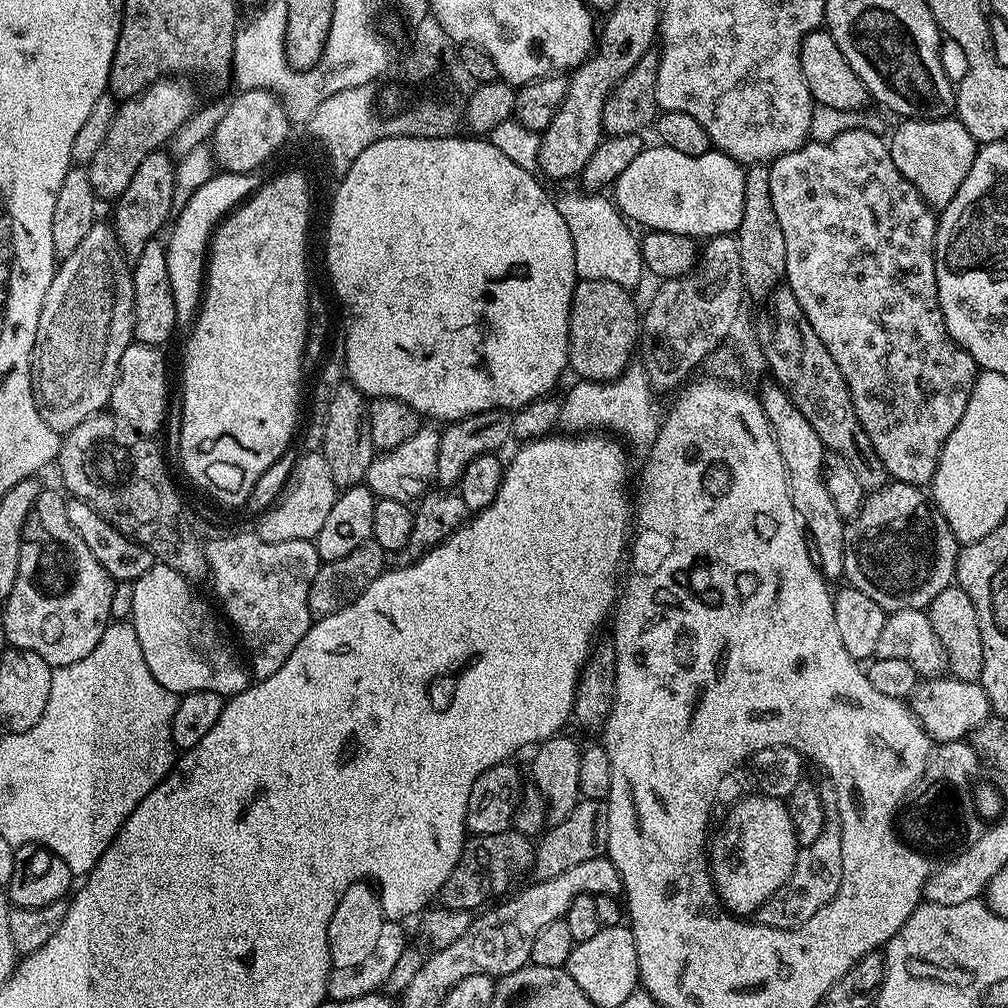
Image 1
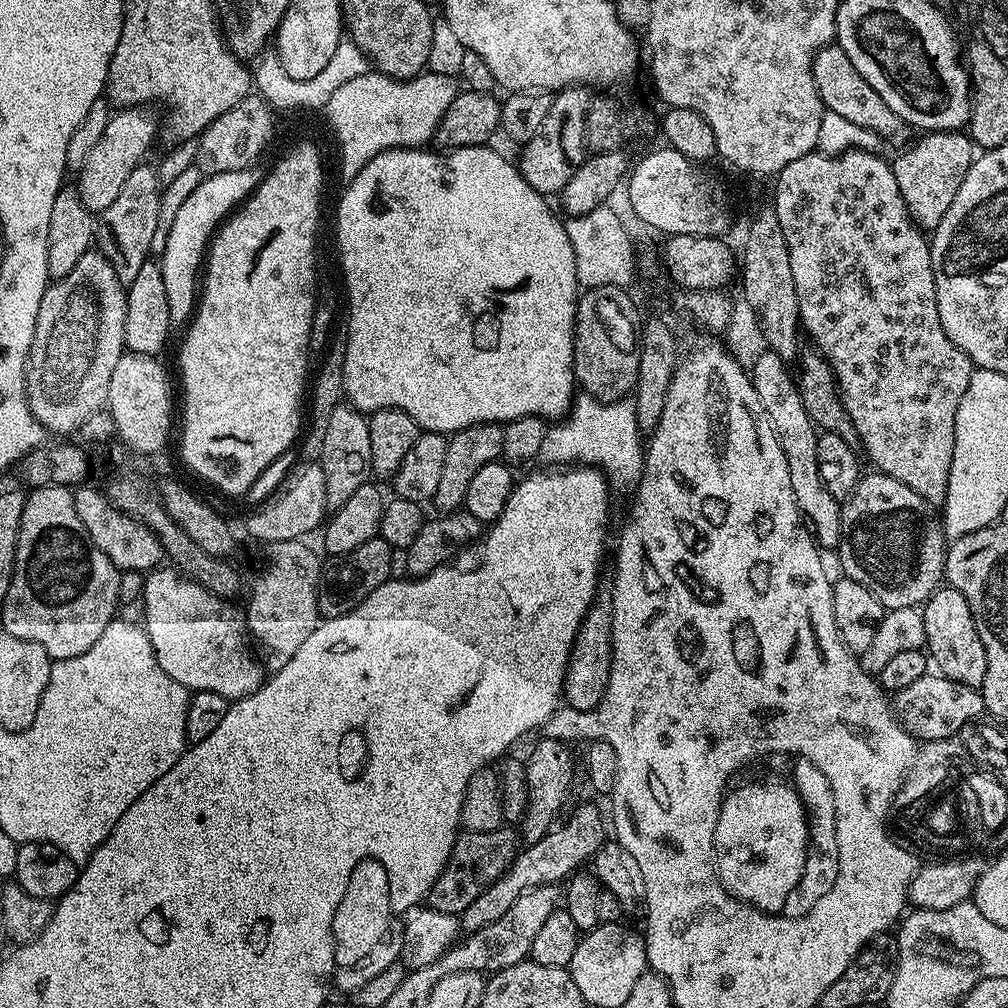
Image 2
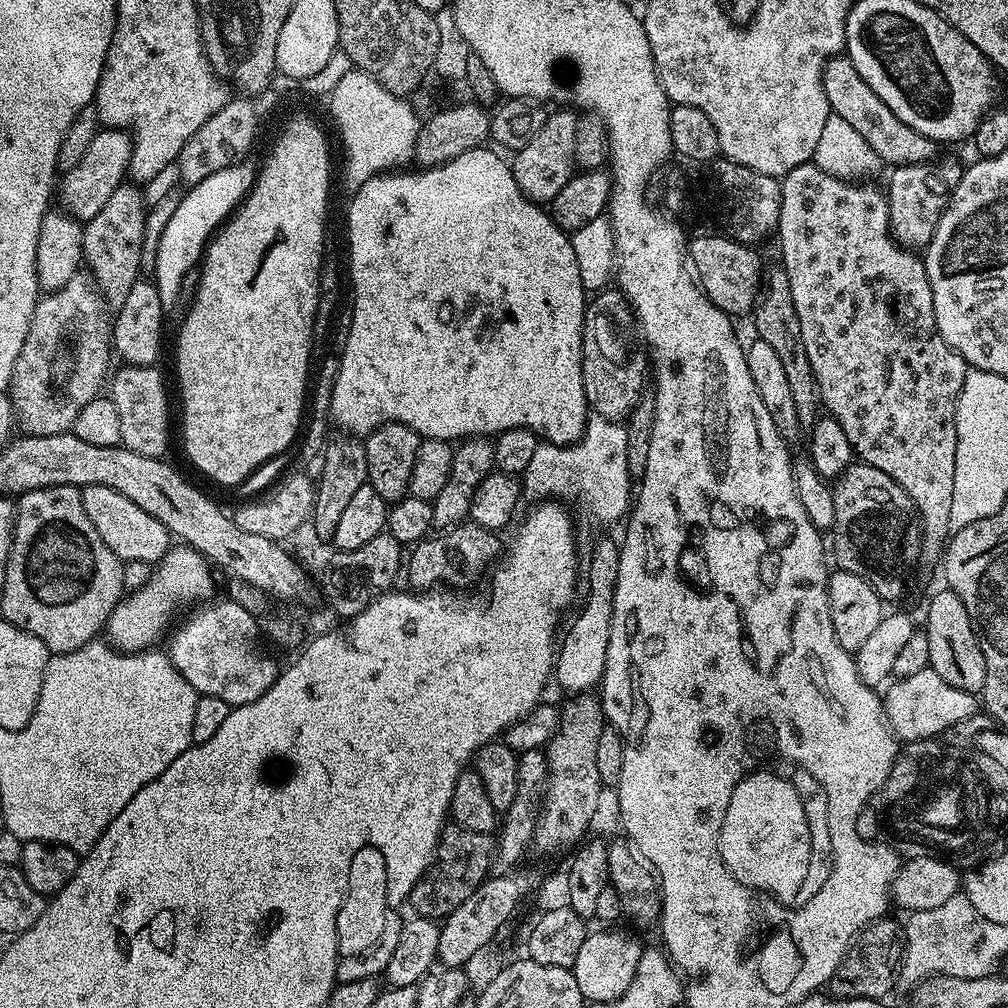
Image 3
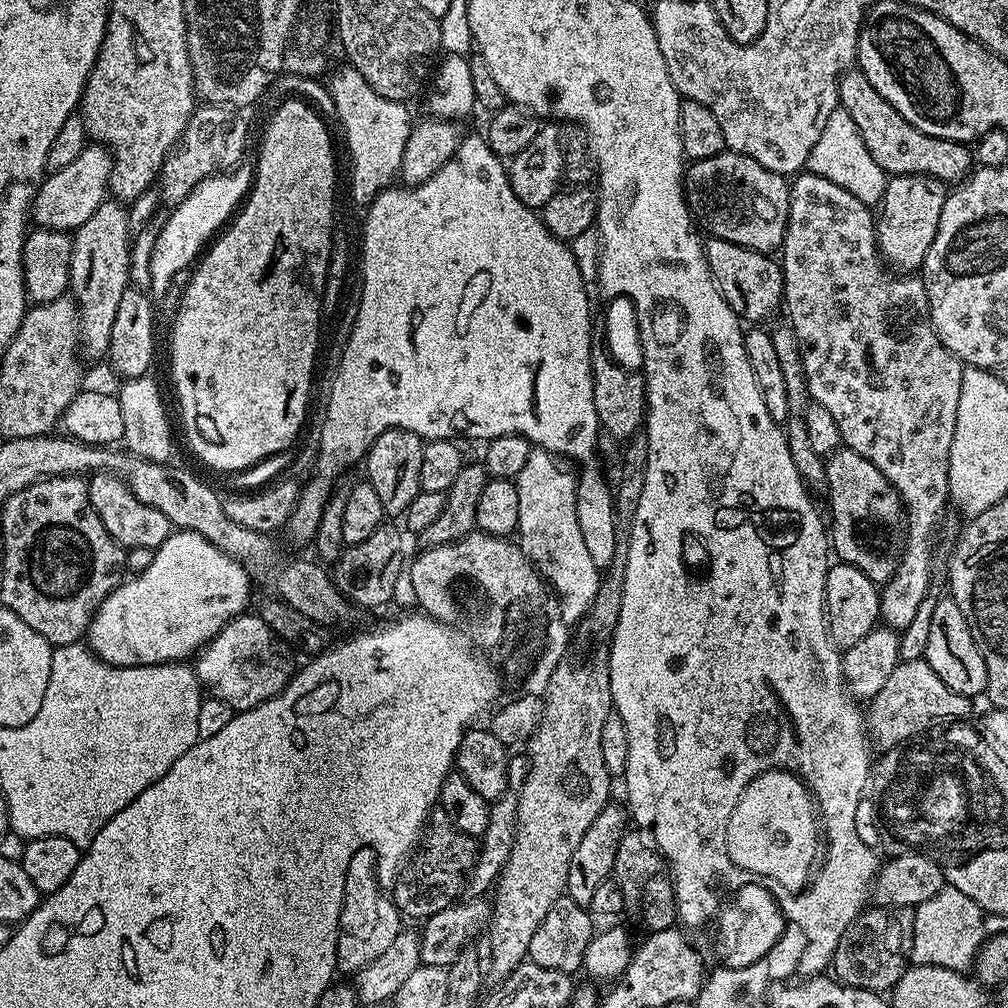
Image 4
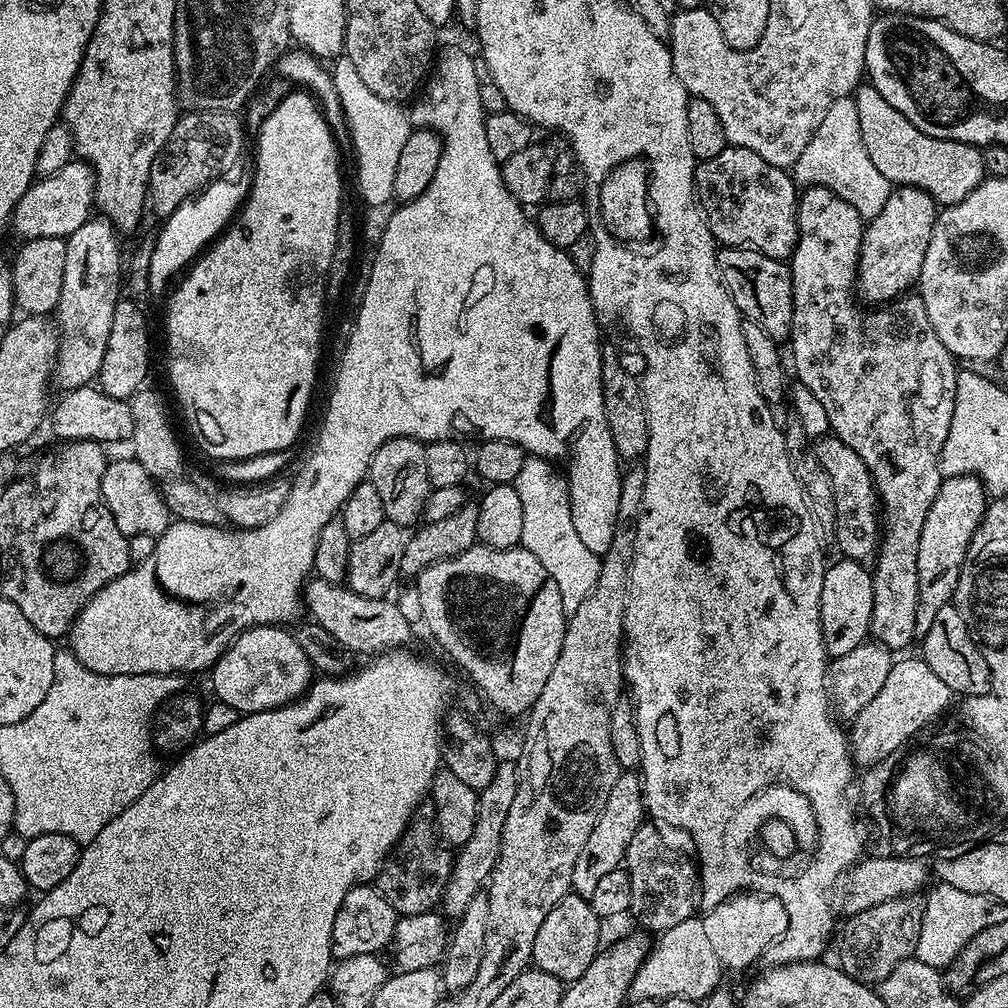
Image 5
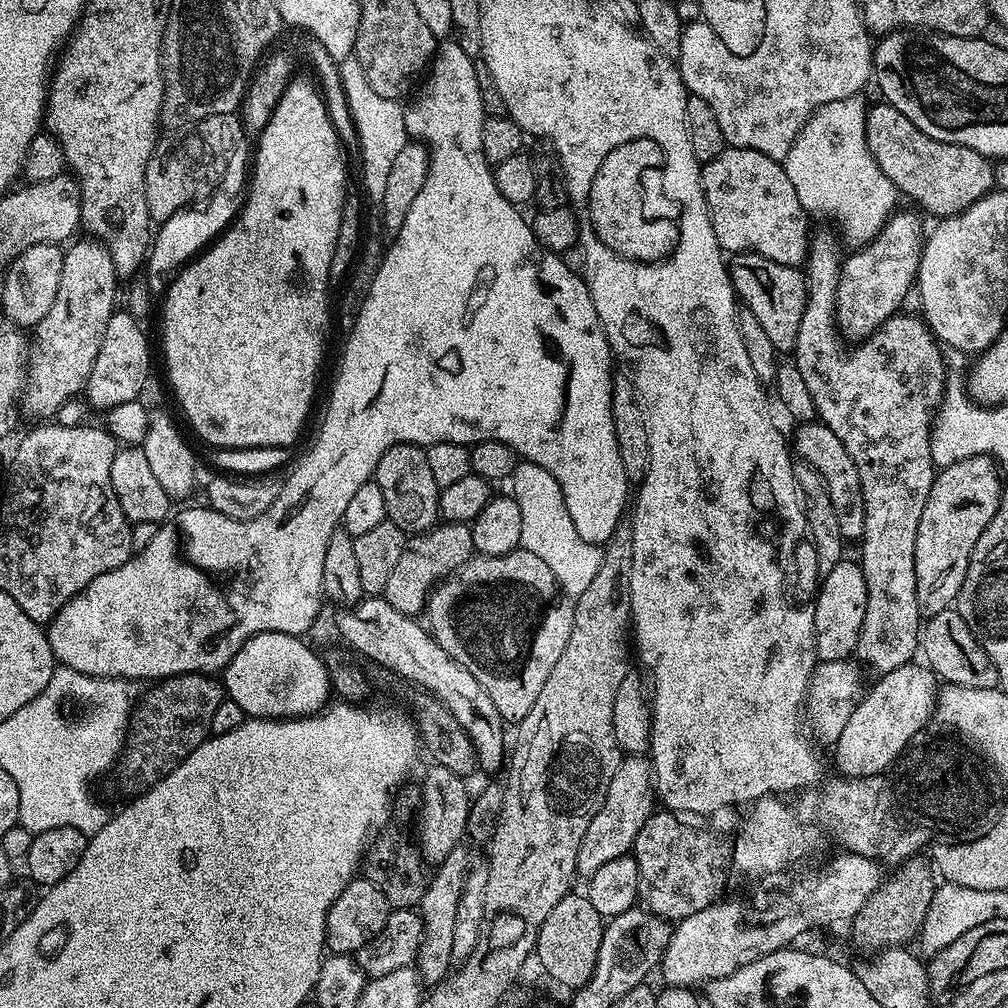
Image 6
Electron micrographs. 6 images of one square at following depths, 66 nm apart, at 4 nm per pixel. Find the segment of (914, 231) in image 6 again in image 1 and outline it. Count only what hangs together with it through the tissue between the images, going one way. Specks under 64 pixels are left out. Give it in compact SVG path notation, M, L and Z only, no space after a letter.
M944 116L941 120L914 120L904 118L892 132L892 140L887 141L890 158L894 158L894 166L922 194L922 198L933 210L943 210L950 206L950 198L958 194L958 186L966 182L966 174L970 174L970 166L974 166L974 158L978 151L976 139L962 126L958 118Z

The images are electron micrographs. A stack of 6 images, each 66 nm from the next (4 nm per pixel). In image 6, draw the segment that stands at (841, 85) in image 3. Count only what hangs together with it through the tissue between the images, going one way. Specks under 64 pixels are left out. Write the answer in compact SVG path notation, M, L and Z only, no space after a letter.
M887 102L872 104L866 118L866 142L870 146L870 154L874 154L874 162L890 178L897 193L909 196L925 213L943 218L953 216L978 202L993 191L993 161L987 156L978 154L978 150L970 150L966 146L958 146L950 142L938 142L938 138L930 138L922 134L902 114L902 110L894 110Z

